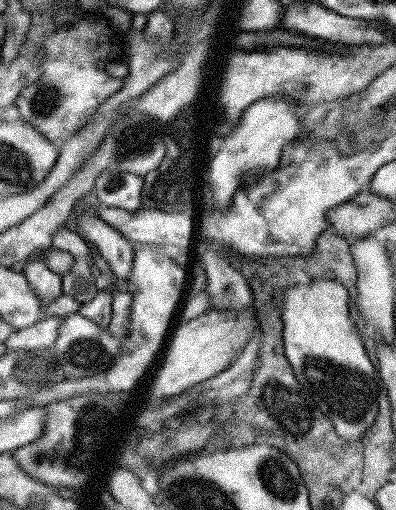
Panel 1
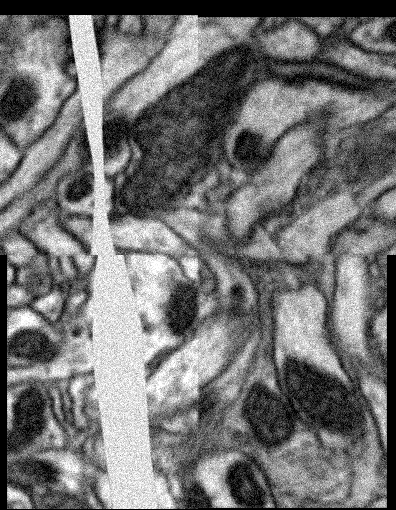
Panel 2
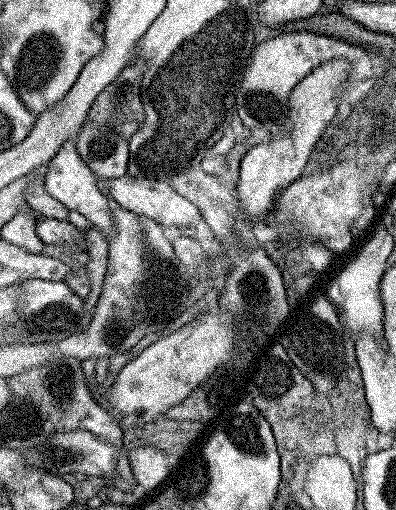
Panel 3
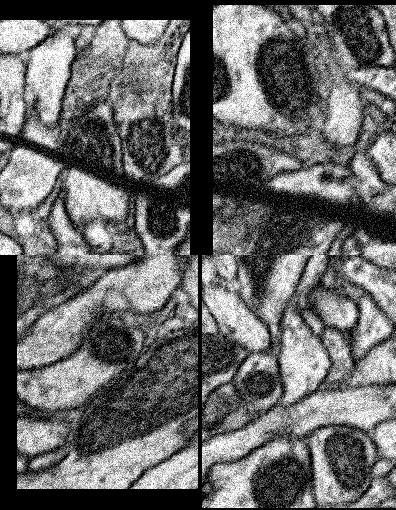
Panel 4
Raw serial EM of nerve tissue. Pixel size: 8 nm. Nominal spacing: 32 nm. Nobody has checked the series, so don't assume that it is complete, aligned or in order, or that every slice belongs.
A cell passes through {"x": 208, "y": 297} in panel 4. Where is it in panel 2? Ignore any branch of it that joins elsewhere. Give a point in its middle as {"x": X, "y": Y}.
{"x": 149, "y": 235}

